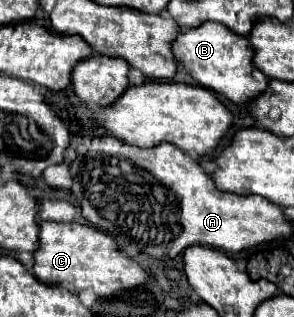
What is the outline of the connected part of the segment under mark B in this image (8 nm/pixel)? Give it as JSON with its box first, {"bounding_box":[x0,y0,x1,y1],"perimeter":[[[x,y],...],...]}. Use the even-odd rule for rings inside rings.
{"bounding_box":[173,23,269,105],"perimeter":[[[207,23],[199,29],[183,29],[173,45],[173,53],[201,87],[217,91],[237,105],[255,101],[261,93],[265,93],[269,85],[269,77],[263,75],[253,63],[255,51],[251,49],[249,39],[231,33],[231,29],[227,29],[225,25]]]}

